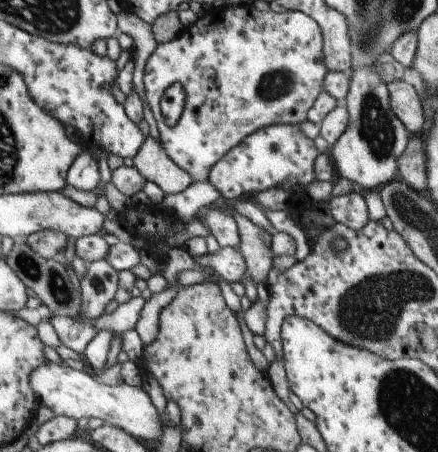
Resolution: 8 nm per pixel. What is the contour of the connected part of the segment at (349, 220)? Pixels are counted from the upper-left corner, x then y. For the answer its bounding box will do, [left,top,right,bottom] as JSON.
[331,191,371,230]

